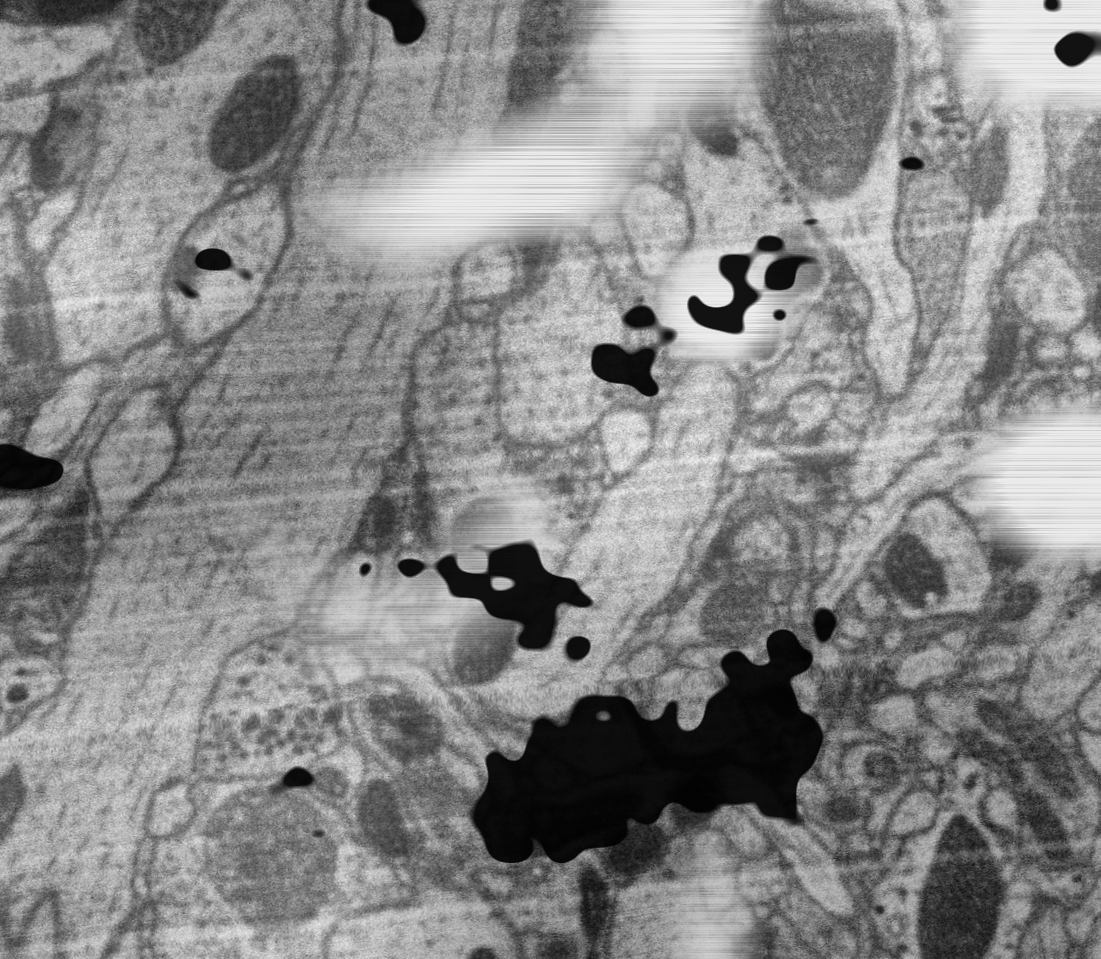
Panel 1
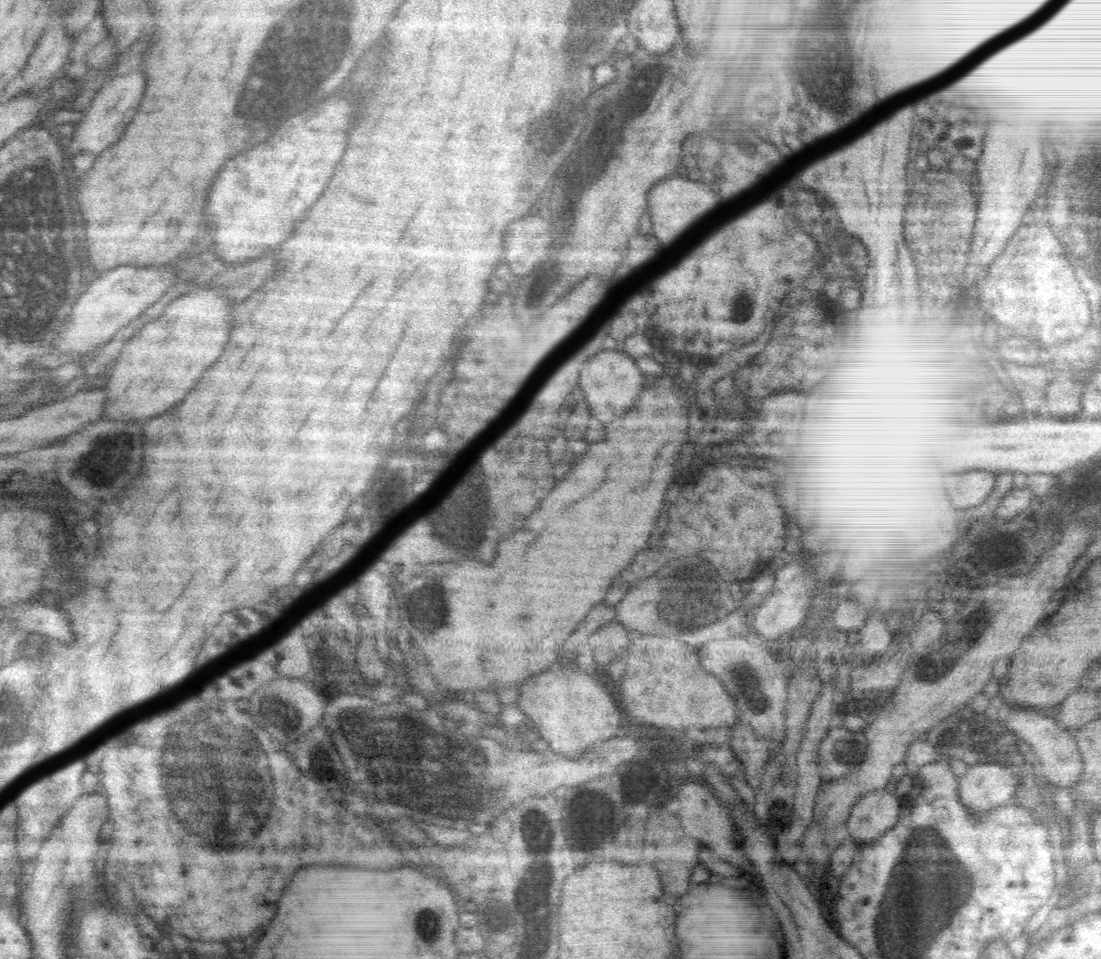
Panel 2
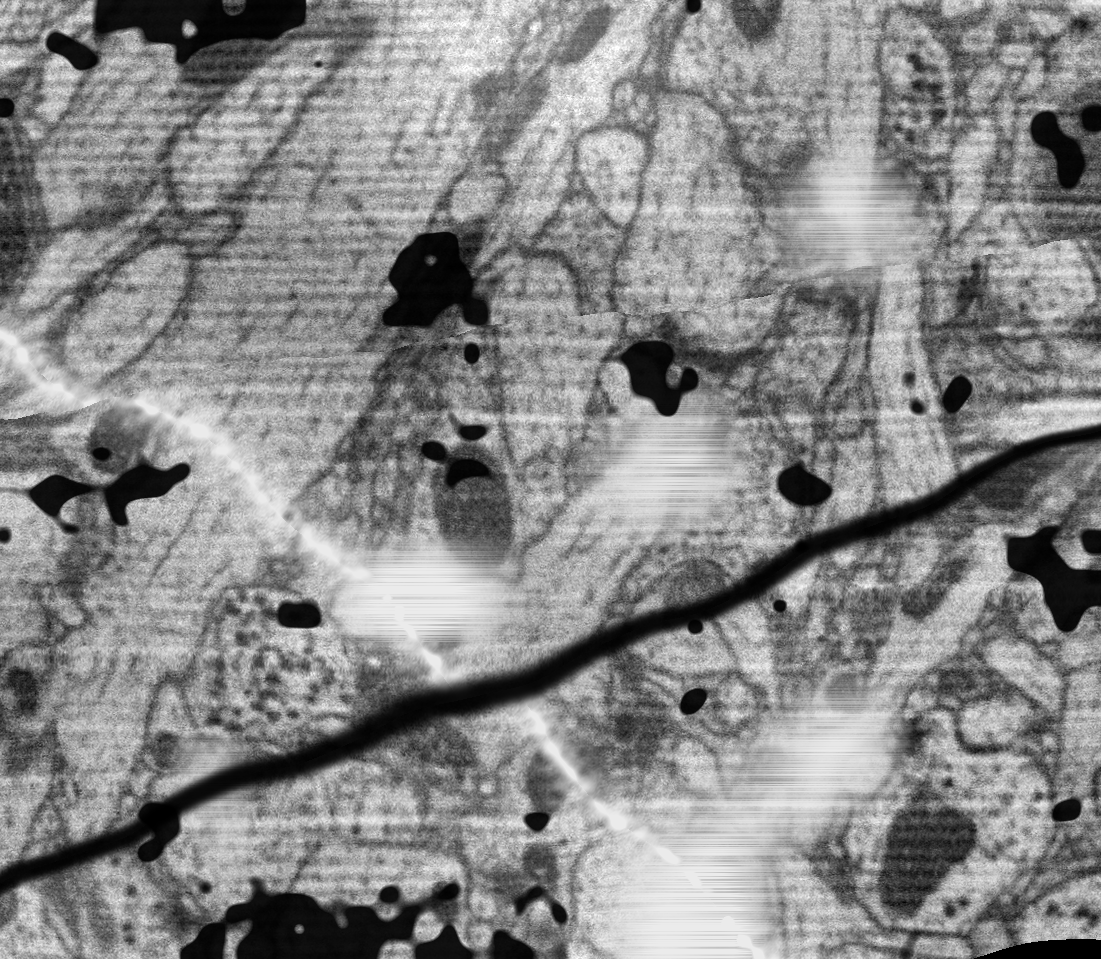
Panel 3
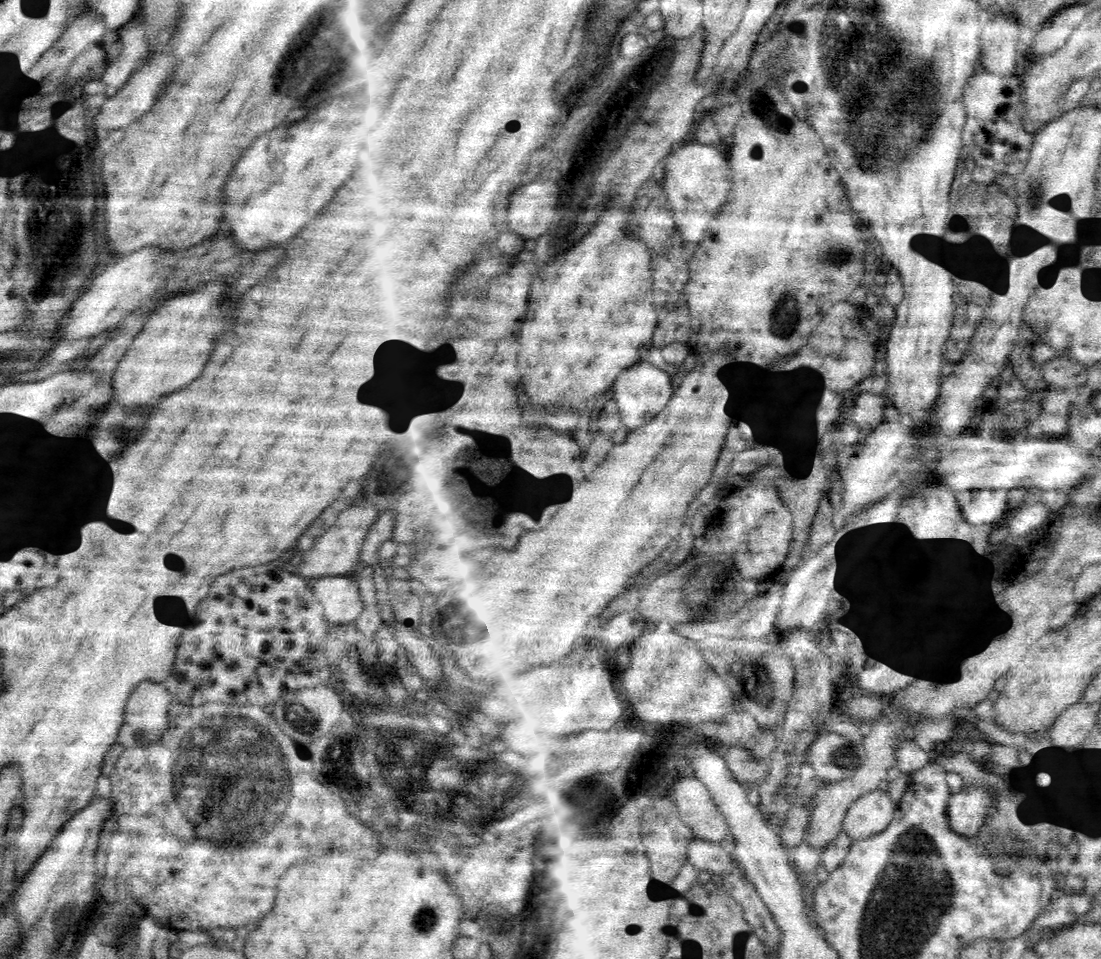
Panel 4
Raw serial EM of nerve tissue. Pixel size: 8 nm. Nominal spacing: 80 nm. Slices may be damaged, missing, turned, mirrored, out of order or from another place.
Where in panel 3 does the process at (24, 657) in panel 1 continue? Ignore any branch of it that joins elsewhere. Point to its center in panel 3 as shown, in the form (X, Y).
(64, 607)

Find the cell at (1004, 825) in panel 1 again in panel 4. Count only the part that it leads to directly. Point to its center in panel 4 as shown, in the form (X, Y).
(967, 812)

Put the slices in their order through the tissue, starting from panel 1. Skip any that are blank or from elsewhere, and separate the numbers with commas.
1, 4, 2, 3

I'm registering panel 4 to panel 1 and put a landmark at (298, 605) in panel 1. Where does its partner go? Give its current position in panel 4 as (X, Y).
(296, 535)

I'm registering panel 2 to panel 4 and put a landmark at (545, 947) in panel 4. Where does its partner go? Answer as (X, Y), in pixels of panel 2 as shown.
(547, 936)

